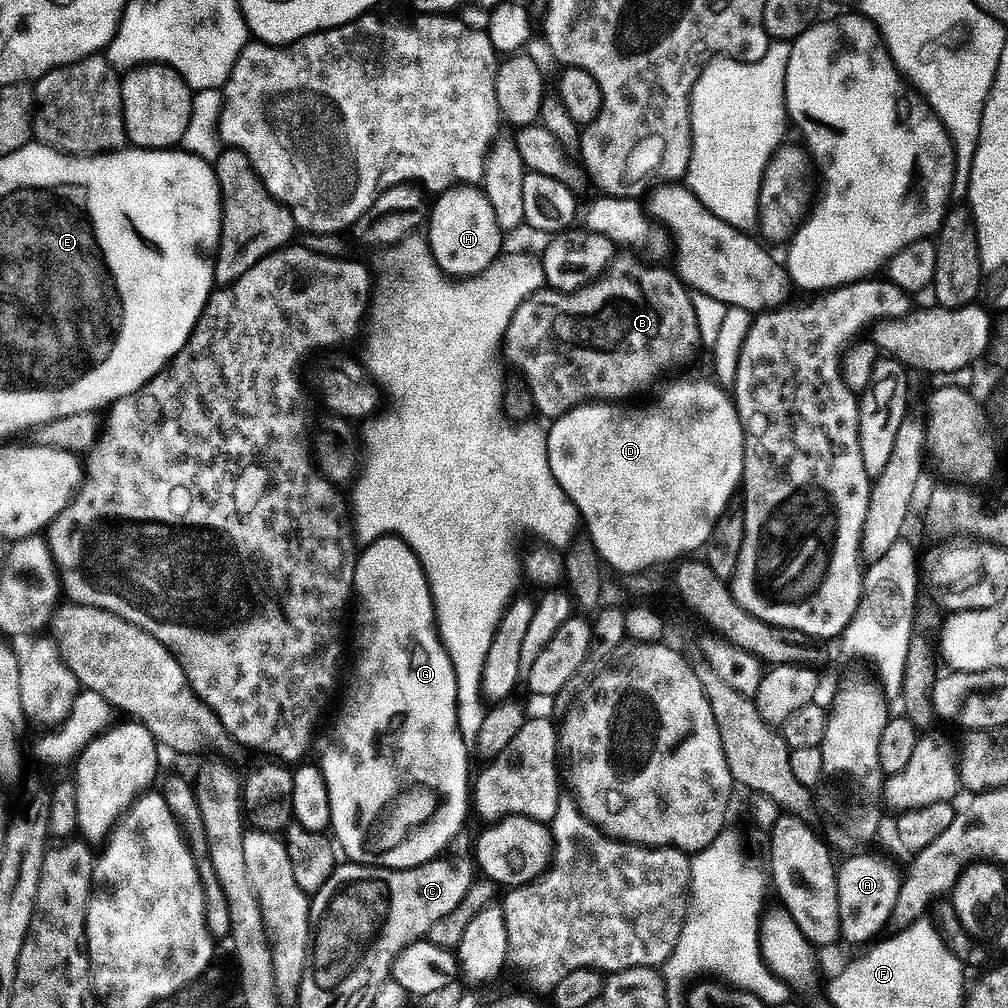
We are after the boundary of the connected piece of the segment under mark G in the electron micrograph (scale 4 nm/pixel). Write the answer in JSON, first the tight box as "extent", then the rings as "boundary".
{"extent":[318,536,470,868],"boundary":[[[379,536],[379,538],[371,541],[365,548],[368,549],[366,549],[365,552],[363,549],[356,557],[356,573],[354,574],[354,582],[352,583],[354,608],[356,604],[356,633],[352,636],[352,648],[356,651],[356,657],[352,660],[352,669],[349,670],[348,681],[344,684],[344,697],[340,700],[340,713],[337,714],[336,721],[333,722],[332,729],[328,732],[328,741],[320,748],[318,767],[321,774],[324,776],[324,781],[326,782],[328,793],[330,794],[330,814],[332,815],[330,832],[334,837],[335,843],[338,845],[339,851],[343,853],[343,855],[345,852],[345,854],[348,855],[345,857],[347,857],[349,861],[358,864],[379,864],[381,868],[402,868],[413,864],[425,864],[428,860],[437,859],[437,857],[443,853],[440,851],[442,851],[443,848],[459,834],[460,827],[463,826],[464,819],[467,818],[468,812],[470,816],[470,776],[468,780],[468,752],[470,756],[470,748],[469,745],[465,744],[462,734],[456,725],[456,675],[454,674],[454,666],[450,662],[448,652],[444,648],[443,642],[440,640],[440,634],[436,626],[436,613],[432,606],[432,595],[428,589],[428,579],[422,570],[422,566],[418,562],[418,558],[408,549],[406,541],[399,540],[397,536]]]}

